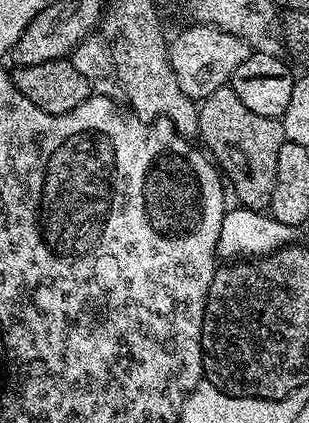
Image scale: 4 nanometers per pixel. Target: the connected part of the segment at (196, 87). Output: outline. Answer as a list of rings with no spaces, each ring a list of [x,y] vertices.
[[[191,23],[188,26],[188,29],[181,30],[175,38],[170,38],[168,59],[176,73],[181,91],[191,98],[202,99],[228,84],[233,71],[237,71],[237,67],[245,63],[245,59],[251,56],[253,50],[243,38],[215,29],[212,25]]]

